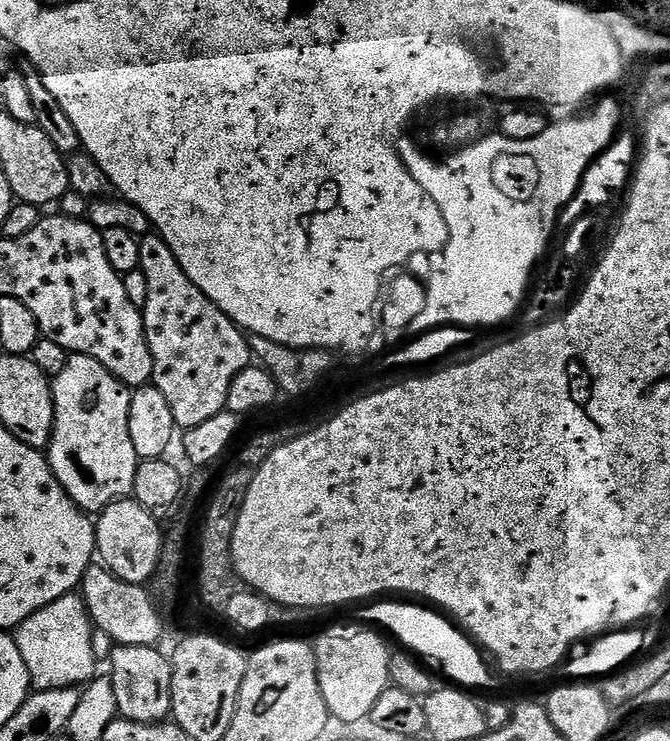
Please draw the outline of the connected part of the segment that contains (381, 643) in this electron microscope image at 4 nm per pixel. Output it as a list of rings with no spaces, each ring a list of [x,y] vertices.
[[[368,631],[372,632],[352,632],[349,636],[320,636],[314,640],[316,673],[322,698],[326,698],[329,716],[340,718],[344,722],[352,723],[371,717],[378,698],[382,698],[384,691],[390,687],[388,675],[392,652],[379,631]]]

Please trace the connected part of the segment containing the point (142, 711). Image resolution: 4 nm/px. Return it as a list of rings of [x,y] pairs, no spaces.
[[[119,645],[119,647],[115,649],[117,652],[112,656],[112,669],[110,669],[110,675],[114,684],[114,693],[117,699],[119,715],[123,717],[123,719],[138,720],[142,724],[159,724],[169,719],[172,711],[172,662],[167,655],[163,656],[159,650],[159,647],[153,645]]]

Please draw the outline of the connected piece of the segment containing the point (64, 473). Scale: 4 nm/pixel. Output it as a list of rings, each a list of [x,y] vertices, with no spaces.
[[[72,354],[62,374],[52,380],[52,401],[56,421],[46,455],[68,497],[89,514],[99,514],[114,501],[131,497],[141,461],[130,442],[132,392],[94,358]]]

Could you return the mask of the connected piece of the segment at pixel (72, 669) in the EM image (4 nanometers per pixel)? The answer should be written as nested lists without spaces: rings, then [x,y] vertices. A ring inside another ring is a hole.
[[[69,594],[50,602],[14,630],[14,639],[26,662],[35,691],[58,690],[87,685],[97,675],[96,644],[92,641],[94,625],[88,615],[83,595]]]

